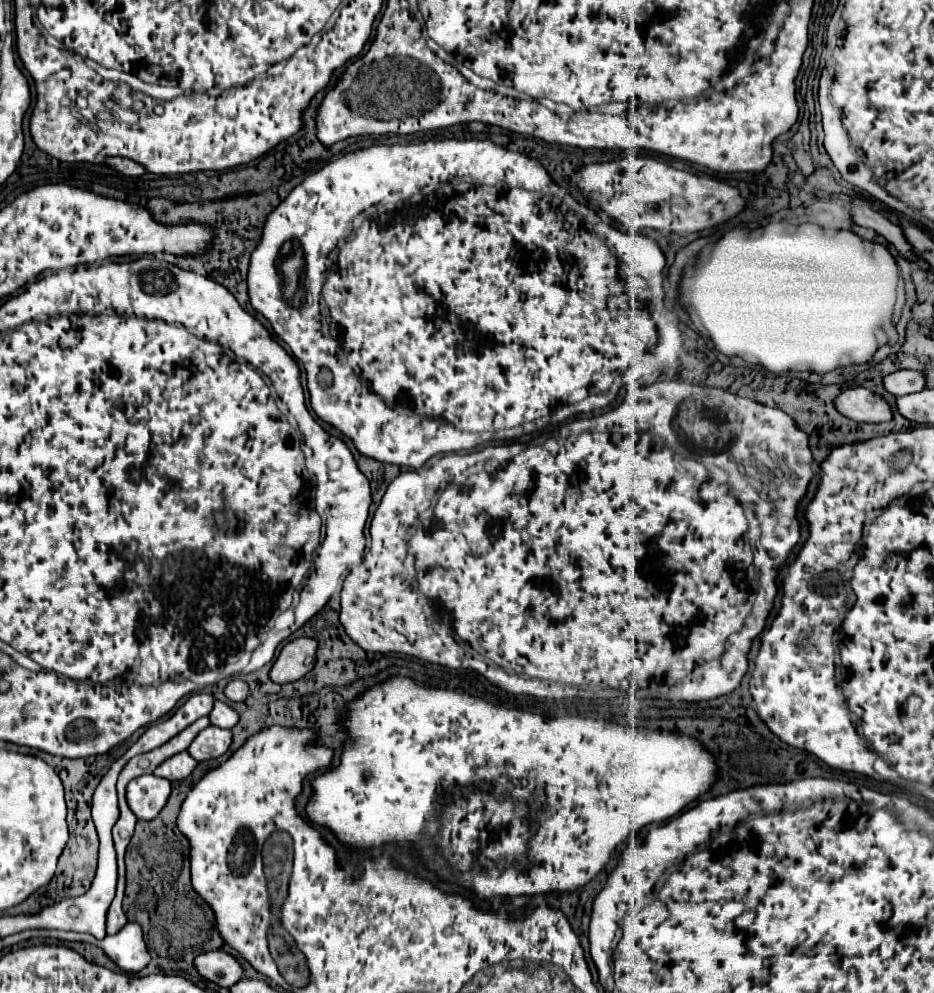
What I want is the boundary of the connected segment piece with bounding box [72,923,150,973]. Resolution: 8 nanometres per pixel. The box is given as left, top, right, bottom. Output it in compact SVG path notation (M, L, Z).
M126 923L122 931L116 935L106 935L104 939L96 939L88 933L72 933L72 941L84 941L100 947L122 971L136 973L150 963L150 953L138 923Z

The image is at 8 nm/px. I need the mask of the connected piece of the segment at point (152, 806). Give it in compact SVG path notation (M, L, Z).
M140 775L128 783L126 799L138 819L150 821L166 805L170 791L170 781L156 775Z

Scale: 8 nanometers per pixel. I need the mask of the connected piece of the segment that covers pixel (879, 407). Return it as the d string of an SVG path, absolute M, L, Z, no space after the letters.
M854 387L846 389L836 397L836 409L860 423L886 423L892 419L892 409L890 405L876 393L868 391L866 387Z

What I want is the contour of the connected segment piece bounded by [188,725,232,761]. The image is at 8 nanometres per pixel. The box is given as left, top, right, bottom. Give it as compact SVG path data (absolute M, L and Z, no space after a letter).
M206 727L194 741L192 745L188 747L188 753L196 759L196 761L202 761L202 751L200 747L204 745L210 745L214 749L214 757L222 757L230 745L232 745L232 731L230 729L220 729L220 727Z

